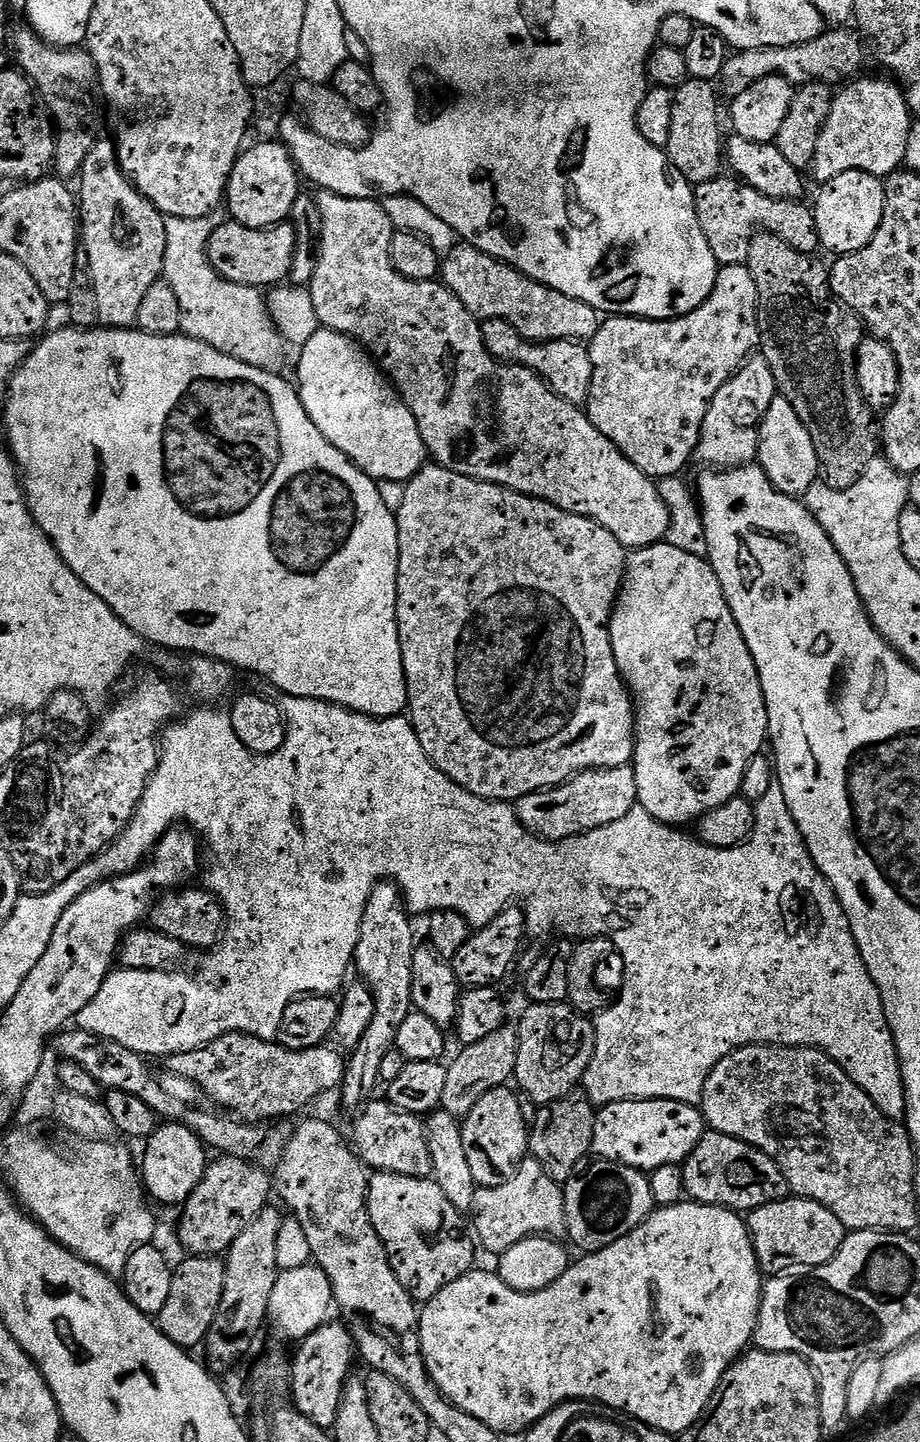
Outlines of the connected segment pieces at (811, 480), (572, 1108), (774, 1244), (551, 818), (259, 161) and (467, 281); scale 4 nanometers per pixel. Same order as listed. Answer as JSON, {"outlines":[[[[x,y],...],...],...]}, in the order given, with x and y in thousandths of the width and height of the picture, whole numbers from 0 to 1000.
{"outlines":[[[[845,273],[841,279],[837,279],[837,284],[833,284],[824,298],[825,308],[824,321],[847,341],[870,345],[883,336],[888,335],[891,321],[885,312],[885,304],[880,304],[880,298],[872,295],[872,290],[867,290],[863,282],[859,282],[852,275]]],[[[618,761],[603,763],[597,766],[586,766],[582,769],[583,777],[576,779],[576,799],[588,811],[601,818],[612,820],[620,817],[624,809],[633,806],[642,800],[646,792],[646,778],[649,769],[638,761]]],[[[858,831],[837,834],[827,838],[818,838],[812,841],[811,848],[817,857],[822,874],[826,876],[827,883],[847,885],[858,879],[867,878],[893,878],[911,870],[920,852],[917,849],[898,836],[887,832]]],[[[682,530],[628,535],[621,541],[605,544],[603,546],[590,546],[588,549],[572,551],[560,555],[559,560],[567,573],[583,582],[614,583],[680,567],[680,564],[692,560],[692,551],[691,533],[687,530]]],[[[278,100],[272,103],[262,105],[248,124],[247,149],[263,157],[297,158],[299,155],[310,155],[316,150],[320,140],[328,133],[328,125],[317,108],[308,100]]],[[[496,168],[487,178],[485,175],[480,180],[480,196],[518,222],[548,222],[573,236],[642,237],[654,224],[653,217],[637,212],[637,209],[628,209],[628,207],[620,207],[598,198],[577,194],[562,186],[522,175],[513,169]]]]}

